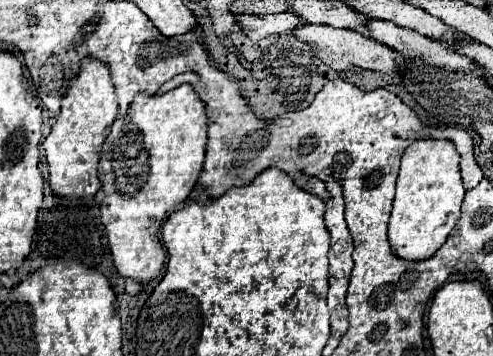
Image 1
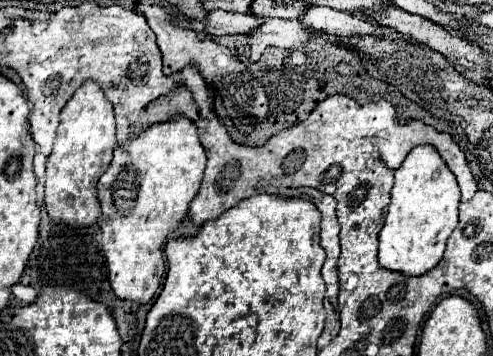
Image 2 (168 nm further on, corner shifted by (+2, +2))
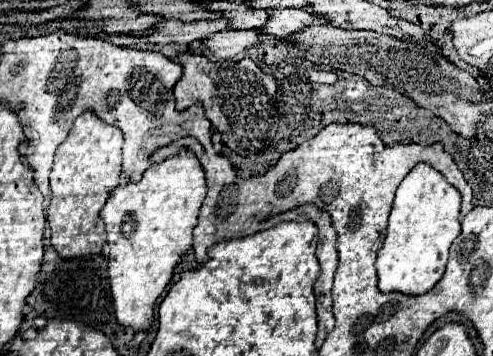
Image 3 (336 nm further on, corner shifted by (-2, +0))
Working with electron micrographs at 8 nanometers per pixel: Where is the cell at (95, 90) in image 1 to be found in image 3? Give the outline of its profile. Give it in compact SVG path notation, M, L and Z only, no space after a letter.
M83 111L69 137L57 147L51 171L51 205L47 221L51 227L51 245L65 259L101 253L105 243L105 225L99 215L113 187L121 183L121 145L123 133L115 125L105 123L93 111Z

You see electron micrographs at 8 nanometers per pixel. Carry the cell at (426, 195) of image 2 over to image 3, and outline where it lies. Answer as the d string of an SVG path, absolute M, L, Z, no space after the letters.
M417 163L401 181L395 193L387 237L377 255L377 275L381 291L425 293L445 273L447 255L453 239L459 235L461 193L429 163Z

